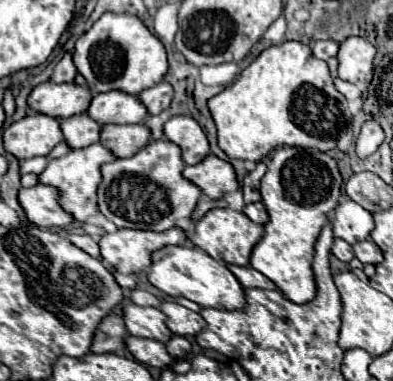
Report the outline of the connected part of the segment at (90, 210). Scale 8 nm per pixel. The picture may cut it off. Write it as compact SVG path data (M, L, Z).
M91 144L87 148L71 150L67 156L55 158L47 164L47 168L39 174L39 184L53 186L59 192L59 204L63 206L63 210L67 210L67 214L71 214L75 222L87 222L87 218L99 214L97 210L97 186L101 182L99 168L101 164L113 160L115 160L113 154L101 144Z

